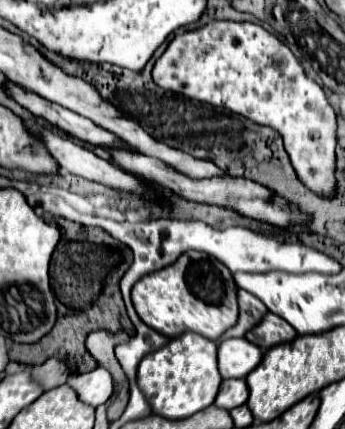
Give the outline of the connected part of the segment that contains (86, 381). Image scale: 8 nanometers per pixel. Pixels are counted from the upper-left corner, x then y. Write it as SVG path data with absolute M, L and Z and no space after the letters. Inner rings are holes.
M96 368L86 374L72 374L68 384L76 390L78 398L90 406L104 404L112 394L112 376L104 368Z

